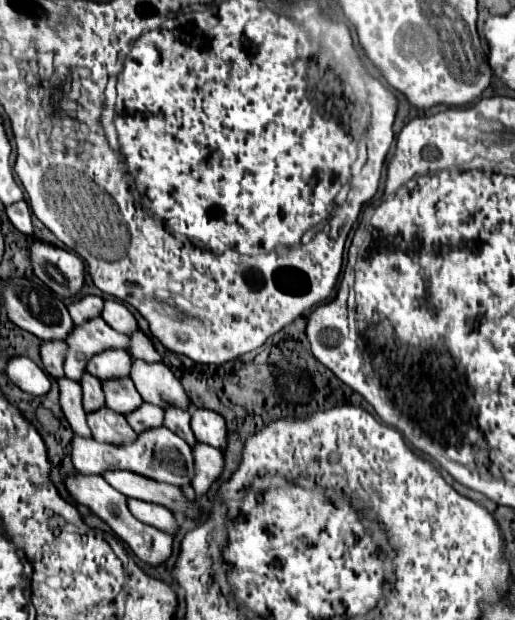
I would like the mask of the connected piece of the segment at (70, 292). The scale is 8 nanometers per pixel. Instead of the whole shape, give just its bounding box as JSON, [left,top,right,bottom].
[31,240,85,298]

